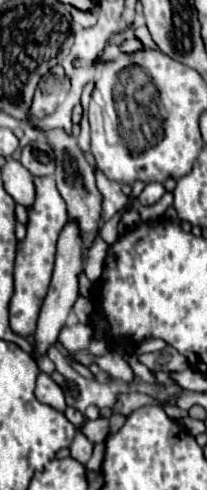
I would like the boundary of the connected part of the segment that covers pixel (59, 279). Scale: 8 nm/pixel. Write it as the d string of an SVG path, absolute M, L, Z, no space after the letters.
M68 221L58 237L58 247L56 247L56 263L54 263L54 275L52 275L52 283L48 289L48 295L44 299L42 311L40 311L40 319L38 319L38 329L34 333L36 337L36 353L44 353L58 337L60 329L66 325L68 313L74 305L74 301L78 299L78 275L82 273L82 265L84 265L84 253L82 253L82 235L78 229L76 221Z

